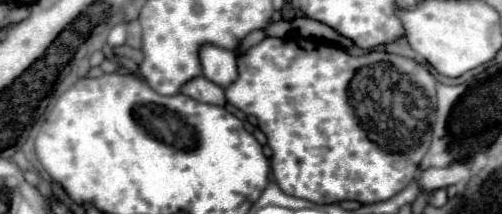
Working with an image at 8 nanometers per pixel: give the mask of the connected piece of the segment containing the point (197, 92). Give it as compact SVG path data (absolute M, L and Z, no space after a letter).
M199 76L199 78L193 78L191 82L187 82L187 86L183 86L181 90L183 94L199 100L199 102L207 102L207 104L215 104L215 106L225 106L227 104L227 98L223 98L223 88L213 84L211 80Z

